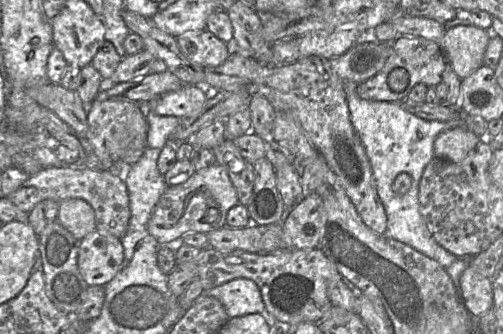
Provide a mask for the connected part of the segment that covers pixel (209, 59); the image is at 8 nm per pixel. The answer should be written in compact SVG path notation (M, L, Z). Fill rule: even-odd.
M206 29L182 34L176 40L183 56L200 66L217 67L225 62L232 51L231 45Z

